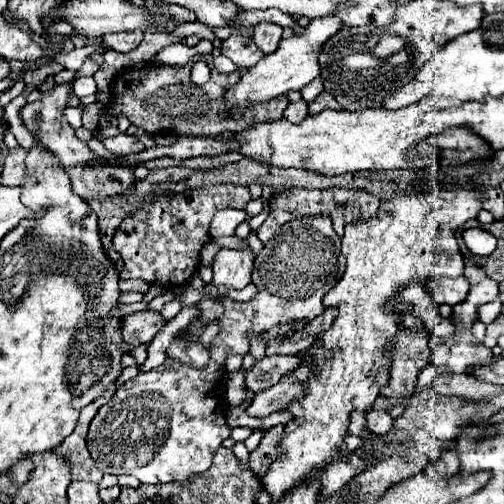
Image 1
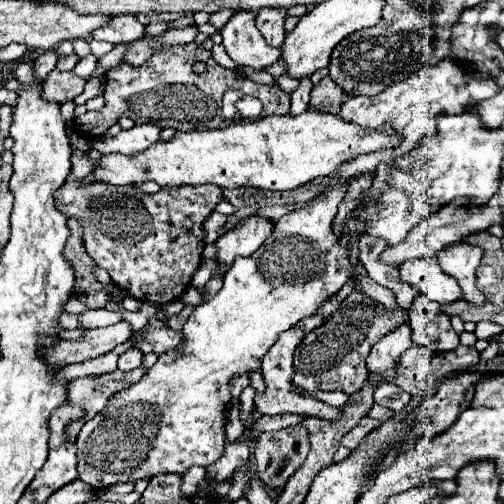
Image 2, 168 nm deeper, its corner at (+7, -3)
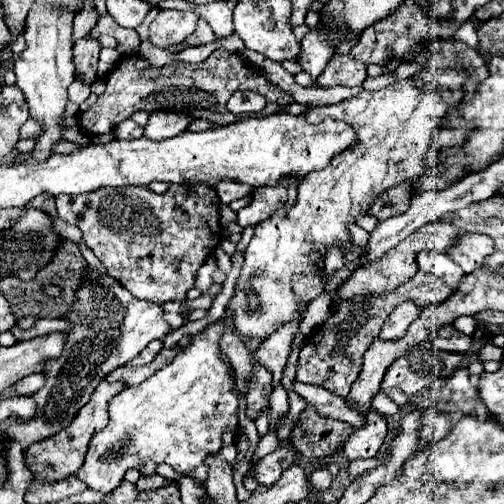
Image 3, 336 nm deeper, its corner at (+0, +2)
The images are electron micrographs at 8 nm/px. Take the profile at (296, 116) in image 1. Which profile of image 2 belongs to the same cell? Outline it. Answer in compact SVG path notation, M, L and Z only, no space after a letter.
M304 77L304 81L300 81L298 89L290 95L292 97L292 115L300 115L308 109L308 101L310 101L310 91L312 91L312 81L310 77Z

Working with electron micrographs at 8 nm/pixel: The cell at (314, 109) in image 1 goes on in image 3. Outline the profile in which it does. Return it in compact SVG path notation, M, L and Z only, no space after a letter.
M333 56L325 66L325 72L319 76L317 84L321 88L333 86L361 86L367 78L363 62L355 60L353 56Z

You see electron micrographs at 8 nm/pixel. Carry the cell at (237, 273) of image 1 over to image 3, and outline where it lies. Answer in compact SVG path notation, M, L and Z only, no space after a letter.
M283 180L275 188L259 188L259 192L253 192L251 204L237 212L237 224L245 230L269 220L279 210L279 206L287 202L287 190L287 180Z

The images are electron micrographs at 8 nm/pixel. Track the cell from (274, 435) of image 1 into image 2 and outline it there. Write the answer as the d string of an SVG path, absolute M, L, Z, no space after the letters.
M302 425L284 427L274 433L262 433L254 443L254 459L260 479L272 487L282 487L288 477L306 461L310 451L308 429Z

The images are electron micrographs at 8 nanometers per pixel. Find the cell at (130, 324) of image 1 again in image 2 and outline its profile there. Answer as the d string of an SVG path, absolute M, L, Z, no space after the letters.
M126 321L102 329L88 329L84 331L82 339L60 339L60 345L56 345L56 349L48 349L48 361L52 361L52 365L70 365L94 359L98 355L110 353L116 345L128 341L130 335L132 327Z

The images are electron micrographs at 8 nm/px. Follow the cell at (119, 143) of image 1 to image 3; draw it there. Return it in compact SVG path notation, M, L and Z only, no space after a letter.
M153 112L147 124L143 126L143 136L161 142L183 132L189 122L191 122L189 116L177 116L175 112Z

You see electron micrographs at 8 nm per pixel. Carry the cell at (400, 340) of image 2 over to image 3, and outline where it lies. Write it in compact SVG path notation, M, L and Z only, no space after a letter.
M403 302L399 308L395 308L395 312L391 312L387 324L383 324L379 340L399 340L405 336L409 324L419 316L419 308L411 302Z

